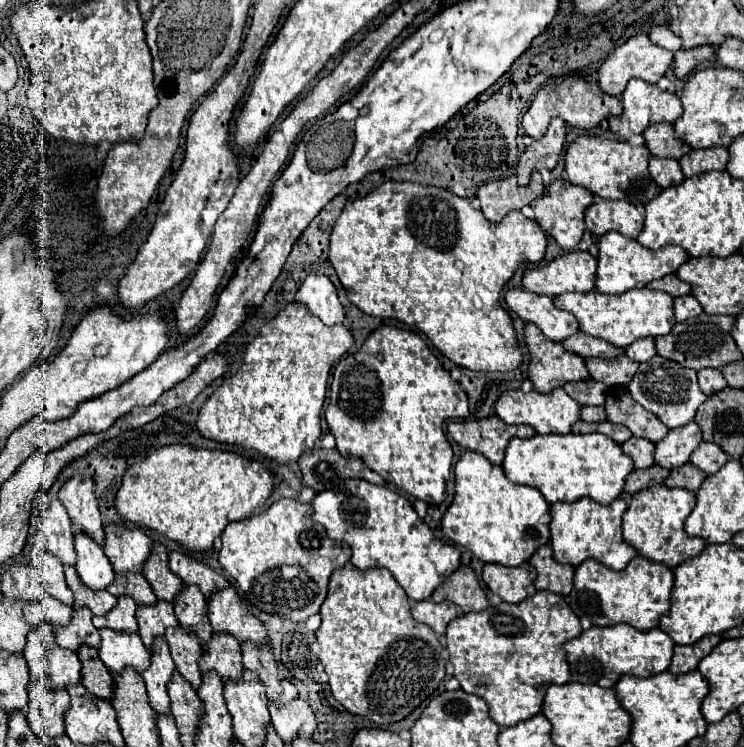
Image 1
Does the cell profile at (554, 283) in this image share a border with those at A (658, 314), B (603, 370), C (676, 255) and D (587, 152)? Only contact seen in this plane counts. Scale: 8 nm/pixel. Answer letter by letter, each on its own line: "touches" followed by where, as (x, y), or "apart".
A: touches (572, 292)
B: apart
C: touches (594, 273)
D: apart

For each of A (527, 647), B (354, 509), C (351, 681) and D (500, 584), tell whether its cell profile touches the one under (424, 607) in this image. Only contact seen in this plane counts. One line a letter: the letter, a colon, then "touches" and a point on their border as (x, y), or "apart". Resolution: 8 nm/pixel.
A: touches (450, 622)
B: touches (421, 599)
C: touches (421, 622)
D: apart

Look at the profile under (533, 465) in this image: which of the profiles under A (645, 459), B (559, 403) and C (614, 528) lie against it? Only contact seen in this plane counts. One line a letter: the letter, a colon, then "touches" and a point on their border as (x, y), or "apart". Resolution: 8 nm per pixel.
A: touches (628, 456)
B: touches (553, 434)
C: touches (583, 497)

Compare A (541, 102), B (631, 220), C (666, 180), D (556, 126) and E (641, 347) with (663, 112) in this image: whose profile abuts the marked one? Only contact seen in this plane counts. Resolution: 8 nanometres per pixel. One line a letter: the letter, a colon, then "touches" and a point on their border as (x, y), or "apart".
A: touches (622, 110)
B: apart
C: apart
D: apart
E: apart

